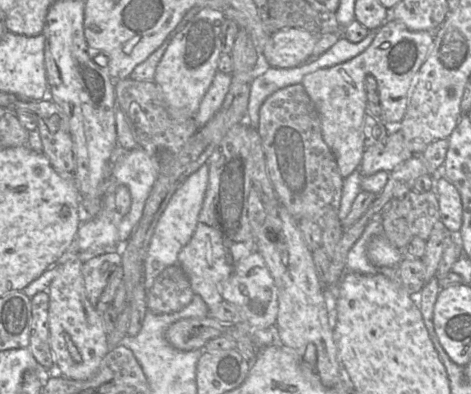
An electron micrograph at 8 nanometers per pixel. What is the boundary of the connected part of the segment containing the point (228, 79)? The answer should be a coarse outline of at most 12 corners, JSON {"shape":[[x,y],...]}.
{"shape":[[217,71],[194,116],[198,130],[219,111],[232,75]]}

